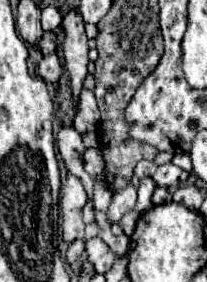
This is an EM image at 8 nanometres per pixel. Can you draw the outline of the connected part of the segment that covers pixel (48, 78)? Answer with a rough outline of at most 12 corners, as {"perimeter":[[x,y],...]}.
{"perimeter":[[56,53],[46,55],[36,71],[46,83],[58,83],[62,69]]}

